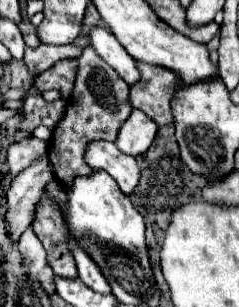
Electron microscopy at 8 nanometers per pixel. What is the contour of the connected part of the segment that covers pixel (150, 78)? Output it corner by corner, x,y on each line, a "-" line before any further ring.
136,60
140,80
130,86
130,106
142,110
156,124
166,126
172,122
170,98
180,88
174,72

